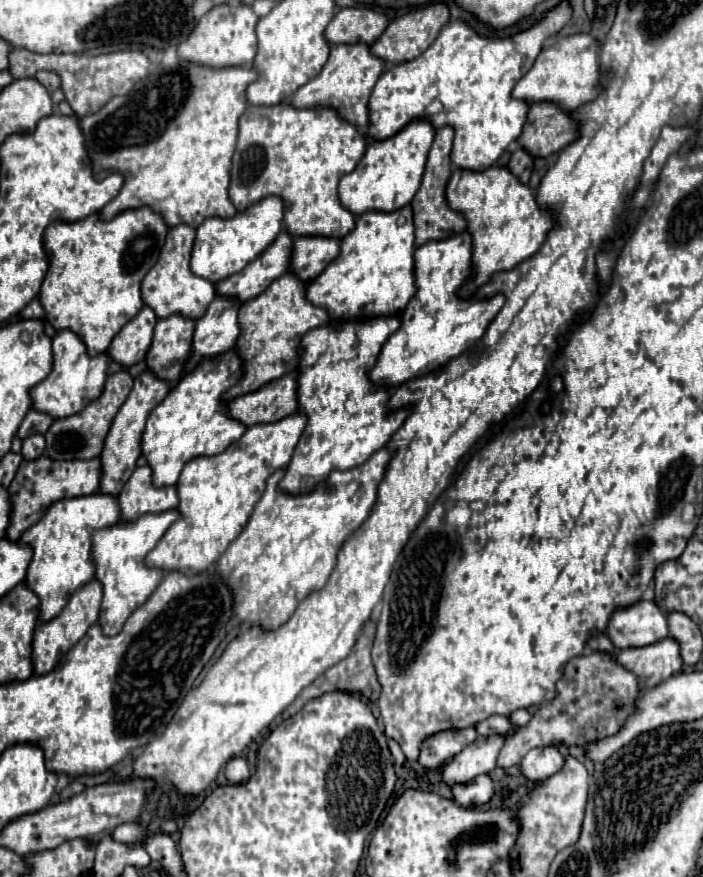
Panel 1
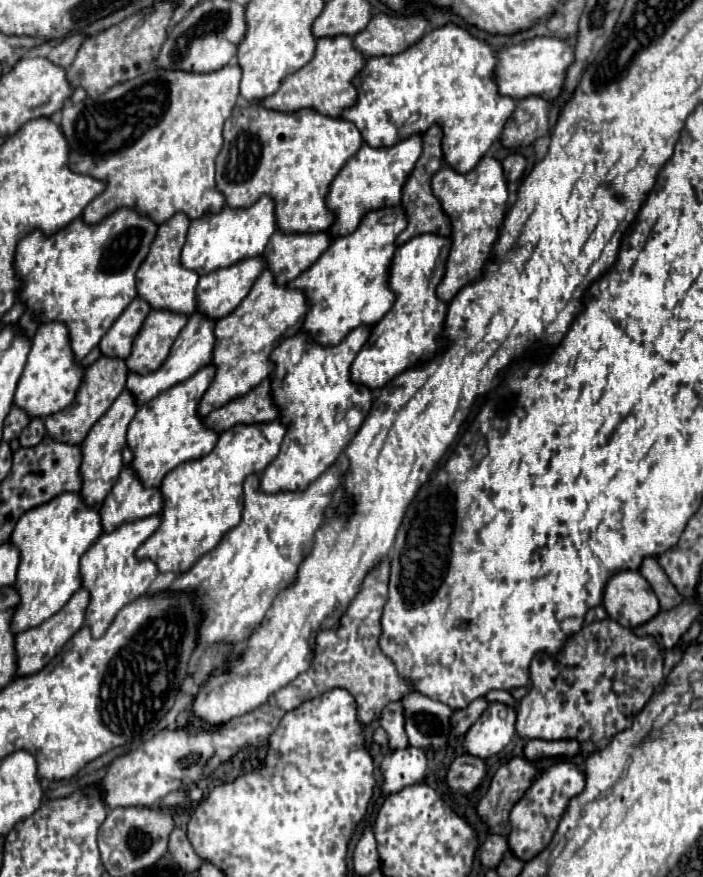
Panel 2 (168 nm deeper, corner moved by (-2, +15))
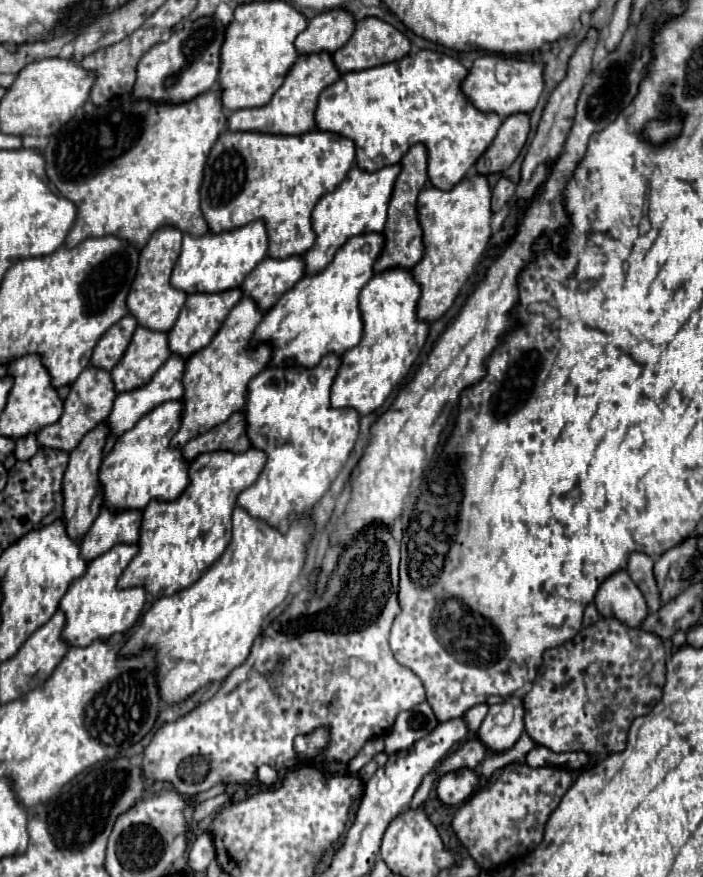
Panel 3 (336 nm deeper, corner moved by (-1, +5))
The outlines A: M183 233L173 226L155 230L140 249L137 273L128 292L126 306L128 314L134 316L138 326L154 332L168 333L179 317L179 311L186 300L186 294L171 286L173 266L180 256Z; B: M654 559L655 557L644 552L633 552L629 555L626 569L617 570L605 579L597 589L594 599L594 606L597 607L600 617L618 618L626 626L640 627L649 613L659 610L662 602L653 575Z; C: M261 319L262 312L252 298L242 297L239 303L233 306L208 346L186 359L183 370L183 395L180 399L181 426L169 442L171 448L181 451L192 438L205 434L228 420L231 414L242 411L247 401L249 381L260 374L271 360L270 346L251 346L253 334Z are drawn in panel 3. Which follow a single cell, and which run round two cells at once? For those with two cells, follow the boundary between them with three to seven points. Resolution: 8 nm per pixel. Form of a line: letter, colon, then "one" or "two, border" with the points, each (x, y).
A: one
B: two, border (626, 569), (625, 571), (642, 594), (647, 609), (650, 612)
C: one

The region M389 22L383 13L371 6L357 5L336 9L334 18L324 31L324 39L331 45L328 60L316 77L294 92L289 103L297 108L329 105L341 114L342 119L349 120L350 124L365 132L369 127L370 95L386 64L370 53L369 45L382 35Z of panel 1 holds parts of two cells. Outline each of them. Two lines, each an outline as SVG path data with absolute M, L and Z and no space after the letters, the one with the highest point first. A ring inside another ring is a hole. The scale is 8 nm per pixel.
M371 6L339 8L324 31L324 39L331 46L356 43L369 46L382 35L389 22L383 13Z
M335 44L330 47L328 60L322 71L305 85L299 87L289 101L293 107L315 108L320 105L329 105L341 114L342 119L349 120L350 124L365 132L369 127L369 99L378 82L380 74L385 70L385 61L370 53L366 44L353 45Z

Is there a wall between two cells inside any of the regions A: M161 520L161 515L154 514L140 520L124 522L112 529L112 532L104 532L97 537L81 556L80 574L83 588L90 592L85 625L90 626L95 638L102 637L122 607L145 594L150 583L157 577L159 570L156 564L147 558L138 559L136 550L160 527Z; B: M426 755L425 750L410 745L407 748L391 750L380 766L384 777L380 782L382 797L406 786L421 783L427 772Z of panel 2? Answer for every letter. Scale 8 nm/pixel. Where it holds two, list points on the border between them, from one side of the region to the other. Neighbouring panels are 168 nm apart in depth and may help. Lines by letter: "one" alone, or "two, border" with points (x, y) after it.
A: one
B: one

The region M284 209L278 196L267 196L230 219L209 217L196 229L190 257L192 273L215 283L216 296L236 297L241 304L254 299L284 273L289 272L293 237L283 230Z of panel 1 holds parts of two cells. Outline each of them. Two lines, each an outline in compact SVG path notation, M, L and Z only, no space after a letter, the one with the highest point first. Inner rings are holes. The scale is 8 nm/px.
M267 196L230 219L209 217L196 229L190 257L192 273L212 283L230 278L260 257L283 231L284 209L278 196Z
M283 230L260 257L230 278L215 283L216 296L236 297L241 304L254 299L284 273L289 272L293 237Z

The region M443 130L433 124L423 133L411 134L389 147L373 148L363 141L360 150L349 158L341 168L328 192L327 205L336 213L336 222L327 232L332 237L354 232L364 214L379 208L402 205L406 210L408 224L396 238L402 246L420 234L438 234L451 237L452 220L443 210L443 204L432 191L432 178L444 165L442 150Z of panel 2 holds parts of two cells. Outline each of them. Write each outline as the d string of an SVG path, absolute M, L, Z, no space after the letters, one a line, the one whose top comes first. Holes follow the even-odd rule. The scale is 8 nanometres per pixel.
M433 124L426 132L422 133L423 151L402 190L401 205L406 210L408 224L406 229L396 238L396 245L402 246L402 244L405 244L411 238L415 238L415 236L420 236L420 234L438 234L451 237L451 217L448 216L447 212L444 212L443 204L440 204L440 200L436 198L431 183L435 173L444 165L442 139L443 130L439 124Z
M422 133L411 134L389 147L373 148L363 141L360 150L341 168L328 192L327 205L336 213L336 222L327 232L332 237L354 232L364 214L379 208L401 205L402 190L423 151Z

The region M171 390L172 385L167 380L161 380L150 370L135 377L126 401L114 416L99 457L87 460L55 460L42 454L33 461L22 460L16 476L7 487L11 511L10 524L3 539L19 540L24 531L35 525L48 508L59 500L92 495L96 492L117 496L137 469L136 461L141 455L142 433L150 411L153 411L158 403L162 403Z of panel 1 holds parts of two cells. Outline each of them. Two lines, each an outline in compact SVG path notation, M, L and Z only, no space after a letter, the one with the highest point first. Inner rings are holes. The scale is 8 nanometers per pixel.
M150 370L144 371L133 379L132 389L120 410L114 416L112 426L104 441L104 448L99 455L101 478L98 492L117 496L124 488L124 484L137 469L136 461L141 455L142 433L144 433L148 415L150 415L150 411L154 410L154 407L158 406L158 403L162 403L162 400L166 398L171 390L172 385L167 380L161 380L159 376L153 375Z
M42 454L33 461L22 460L16 476L7 487L11 506L10 524L3 539L19 540L24 531L35 525L48 508L59 500L98 492L100 478L99 457L87 460L55 460Z

